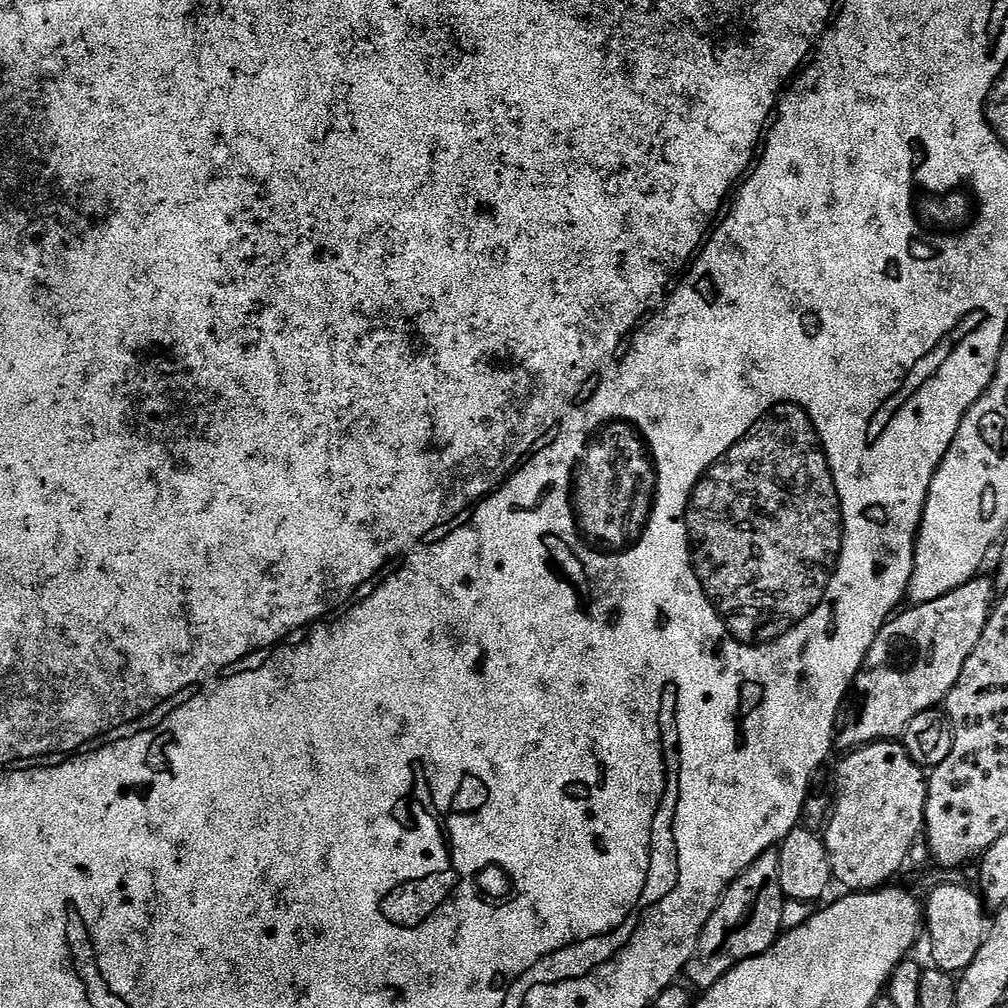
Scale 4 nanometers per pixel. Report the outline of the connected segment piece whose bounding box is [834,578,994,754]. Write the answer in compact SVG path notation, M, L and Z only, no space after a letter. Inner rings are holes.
M970 579L950 594L934 598L934 602L905 607L884 625L842 705L839 731L834 736L841 753L903 737L915 715L931 709L932 700L940 702L947 697L962 674L966 658L978 646L994 607L993 581L980 579Z

